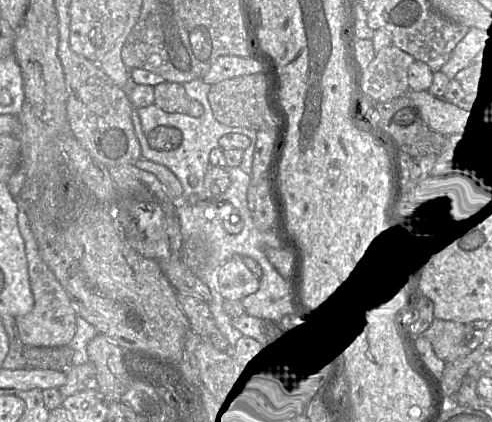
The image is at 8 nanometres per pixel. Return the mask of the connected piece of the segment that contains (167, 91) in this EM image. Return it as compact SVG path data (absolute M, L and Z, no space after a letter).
M166 81L156 85L154 104L168 113L180 113L192 117L200 117L204 113L203 106L192 99L180 83Z

